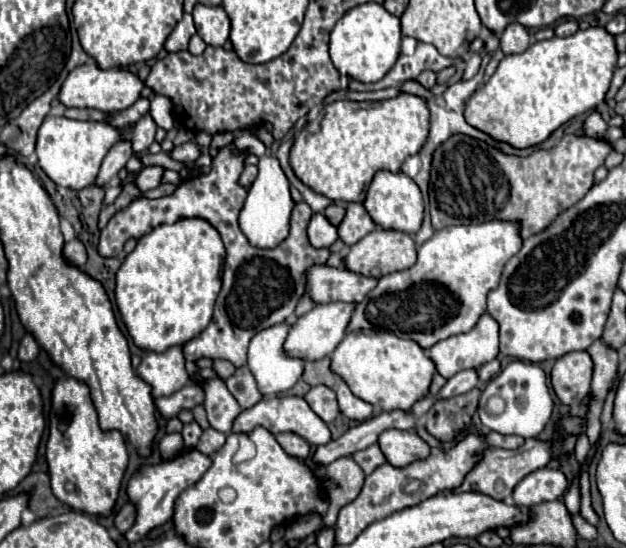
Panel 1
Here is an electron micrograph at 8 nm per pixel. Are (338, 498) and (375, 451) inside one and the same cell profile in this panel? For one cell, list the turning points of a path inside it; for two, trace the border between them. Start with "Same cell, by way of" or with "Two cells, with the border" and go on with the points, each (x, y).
Two cells, with the border (350, 456), (363, 469), (363, 472), (366, 475)

